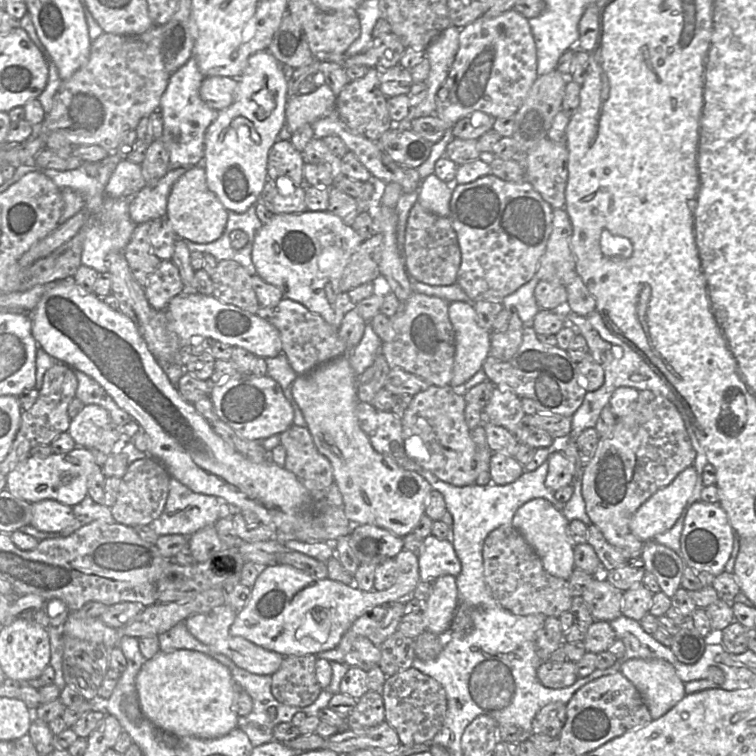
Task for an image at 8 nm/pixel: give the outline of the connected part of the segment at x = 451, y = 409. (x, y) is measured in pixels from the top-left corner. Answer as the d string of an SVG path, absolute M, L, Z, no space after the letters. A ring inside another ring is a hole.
M430 385L426 390L412 396L412 401L402 416L403 438L406 440L419 436L429 453L428 460L415 456L416 463L438 479L459 487L476 484L478 477L474 460L476 446L465 422L465 406L460 387Z

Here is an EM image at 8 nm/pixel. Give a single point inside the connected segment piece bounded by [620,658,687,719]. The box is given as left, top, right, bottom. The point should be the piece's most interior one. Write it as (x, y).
(661, 689)

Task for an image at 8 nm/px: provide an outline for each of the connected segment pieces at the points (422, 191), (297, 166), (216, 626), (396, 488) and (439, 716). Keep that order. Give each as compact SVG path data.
M435 174L422 179L419 185L418 202L426 210L443 217L450 216L452 185L440 180Z
M290 140L276 141L268 154L268 178L276 180L279 177L290 178L295 187L305 185L304 159Z
M224 604L212 609L209 612L192 615L185 620L186 627L190 634L203 644L210 646L214 651L230 658L236 666L252 674L273 675L281 666L284 656L267 650L240 636L230 634L230 627L233 624L236 610Z
M343 355L298 375L292 383L292 395L318 451L331 463L349 521L374 525L403 538L424 515L432 487L418 472L401 467L391 456L372 447L356 416L358 377Z
M410 667L386 678L382 697L385 721L396 730L402 745L432 742L440 731L447 712L446 693L436 680Z

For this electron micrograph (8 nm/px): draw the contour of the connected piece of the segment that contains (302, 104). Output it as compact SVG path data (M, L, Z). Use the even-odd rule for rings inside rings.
M320 83L312 92L291 96L286 104L286 124L294 133L304 124L313 124L318 119L336 112L337 96L325 83Z

